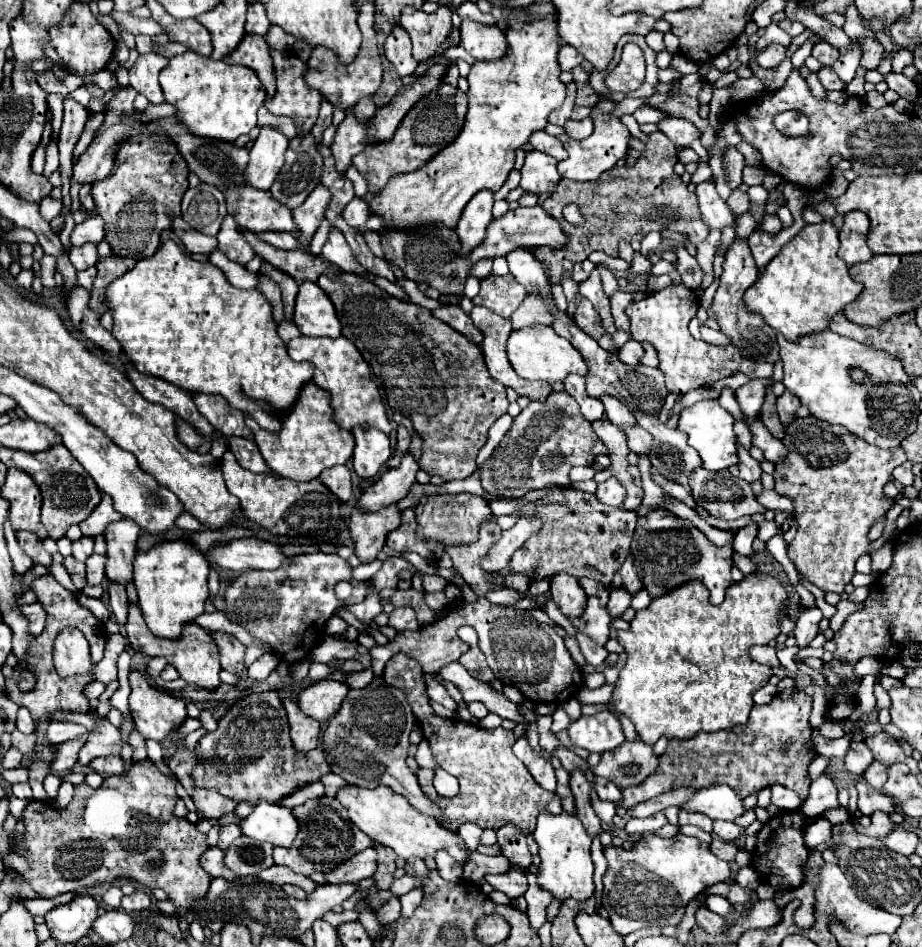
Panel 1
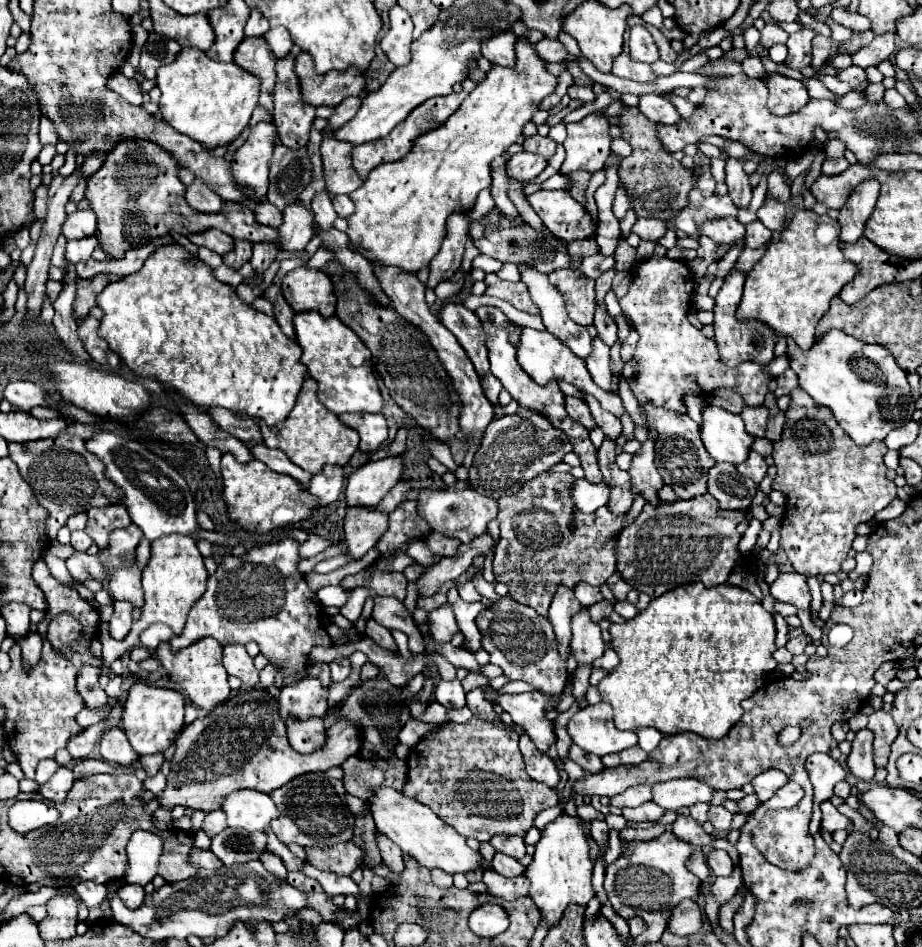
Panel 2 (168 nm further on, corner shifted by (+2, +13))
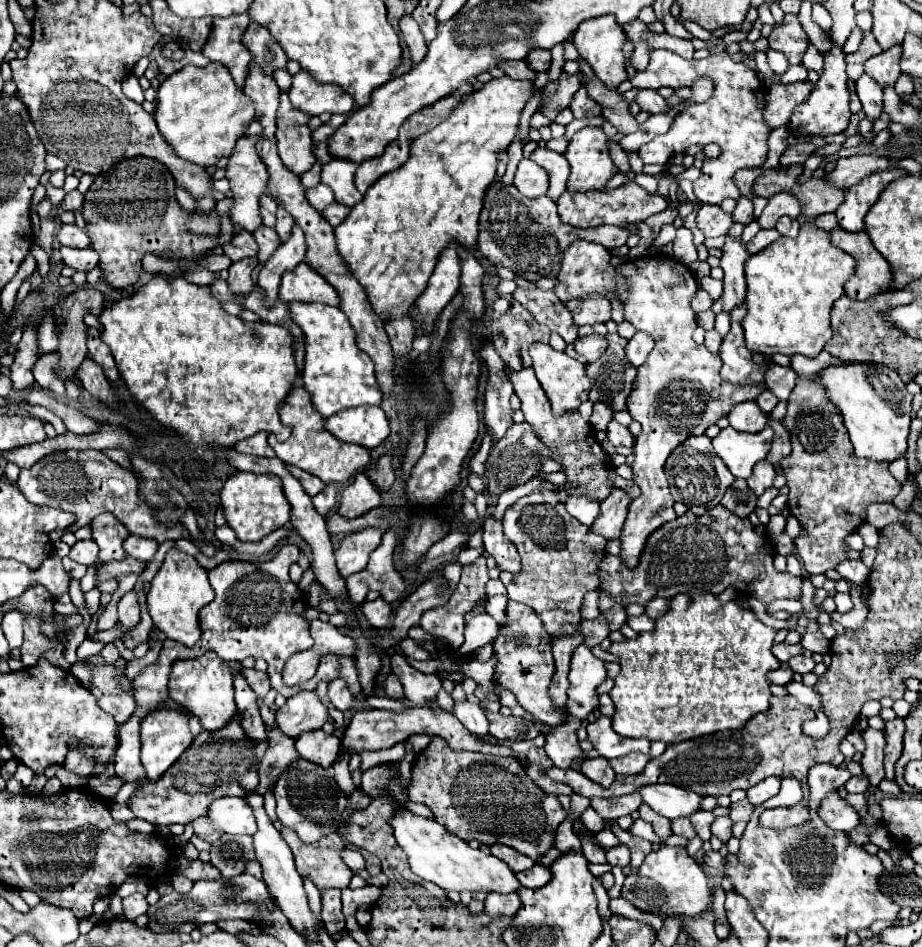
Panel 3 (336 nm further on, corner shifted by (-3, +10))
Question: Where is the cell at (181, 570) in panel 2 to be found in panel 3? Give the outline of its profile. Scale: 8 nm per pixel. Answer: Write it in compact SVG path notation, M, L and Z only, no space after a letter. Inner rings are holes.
M175 547L169 549L147 593L147 605L149 605L149 613L153 617L155 627L161 629L167 635L167 639L179 641L185 647L193 647L201 637L199 609L211 603L211 599L213 599L213 589L209 585L207 571L191 555Z

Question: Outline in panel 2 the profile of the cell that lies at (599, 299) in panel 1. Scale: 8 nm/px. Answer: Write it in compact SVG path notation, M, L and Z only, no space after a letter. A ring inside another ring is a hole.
M596 304L596 318L594 318L594 326L598 330L598 336L612 346L616 342L616 324L612 320L612 316L608 314L608 310L602 304Z

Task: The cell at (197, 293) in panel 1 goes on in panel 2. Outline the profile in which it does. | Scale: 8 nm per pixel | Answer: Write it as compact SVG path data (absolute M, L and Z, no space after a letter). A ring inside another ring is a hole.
M178 242L162 244L138 272L108 284L96 300L104 310L100 336L136 374L166 382L202 410L222 406L236 414L262 418L268 426L286 420L294 408L306 378L306 366L300 362L302 348L280 330L272 316L244 302L234 286L216 280L212 268Z

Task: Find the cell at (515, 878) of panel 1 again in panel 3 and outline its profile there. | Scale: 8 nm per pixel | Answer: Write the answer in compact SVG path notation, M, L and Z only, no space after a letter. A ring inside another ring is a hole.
M489 893L487 901L485 901L485 913L491 917L513 917L521 907L521 899L517 893L509 893L509 895L501 895L501 893Z

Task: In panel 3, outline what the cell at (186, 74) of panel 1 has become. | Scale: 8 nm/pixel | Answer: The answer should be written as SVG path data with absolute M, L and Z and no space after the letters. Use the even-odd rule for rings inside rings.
M209 63L203 69L187 65L183 71L169 75L157 89L155 121L163 139L173 147L175 155L199 167L211 167L221 157L231 155L235 141L243 137L253 117L251 101L219 63Z

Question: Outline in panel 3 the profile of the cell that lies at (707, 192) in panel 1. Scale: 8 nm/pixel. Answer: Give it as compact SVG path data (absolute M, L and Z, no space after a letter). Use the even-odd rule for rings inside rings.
M727 239L723 247L721 267L725 271L723 279L723 311L729 313L733 307L743 303L745 299L745 261L749 259L749 253L741 239Z

